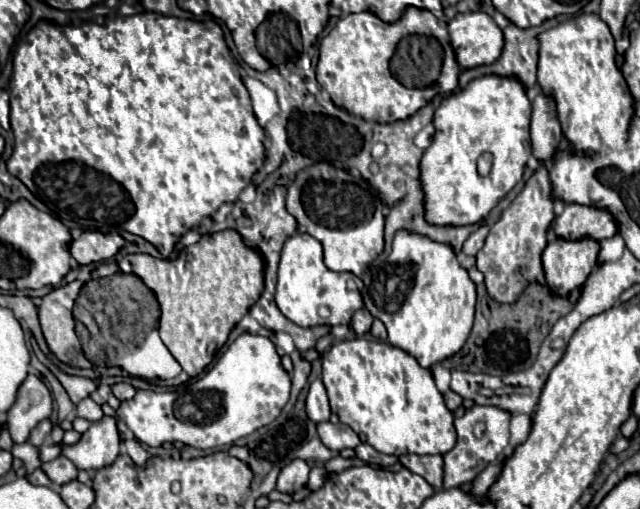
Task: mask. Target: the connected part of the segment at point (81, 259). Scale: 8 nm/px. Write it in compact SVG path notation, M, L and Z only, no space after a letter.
M84 231L77 240L71 242L69 250L77 264L93 264L115 256L125 240L119 234L101 234L99 231Z

